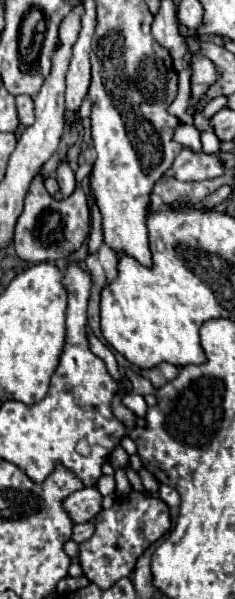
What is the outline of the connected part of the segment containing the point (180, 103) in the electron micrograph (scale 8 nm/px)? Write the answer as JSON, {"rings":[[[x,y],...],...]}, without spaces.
{"rings":[[[185,54],[183,60],[185,60],[185,70],[179,76],[179,92],[177,92],[177,98],[173,100],[173,104],[167,108],[167,112],[185,124],[191,124],[193,118],[187,114],[187,104],[189,104],[189,70],[187,70],[187,64],[191,60],[191,54]]]}

